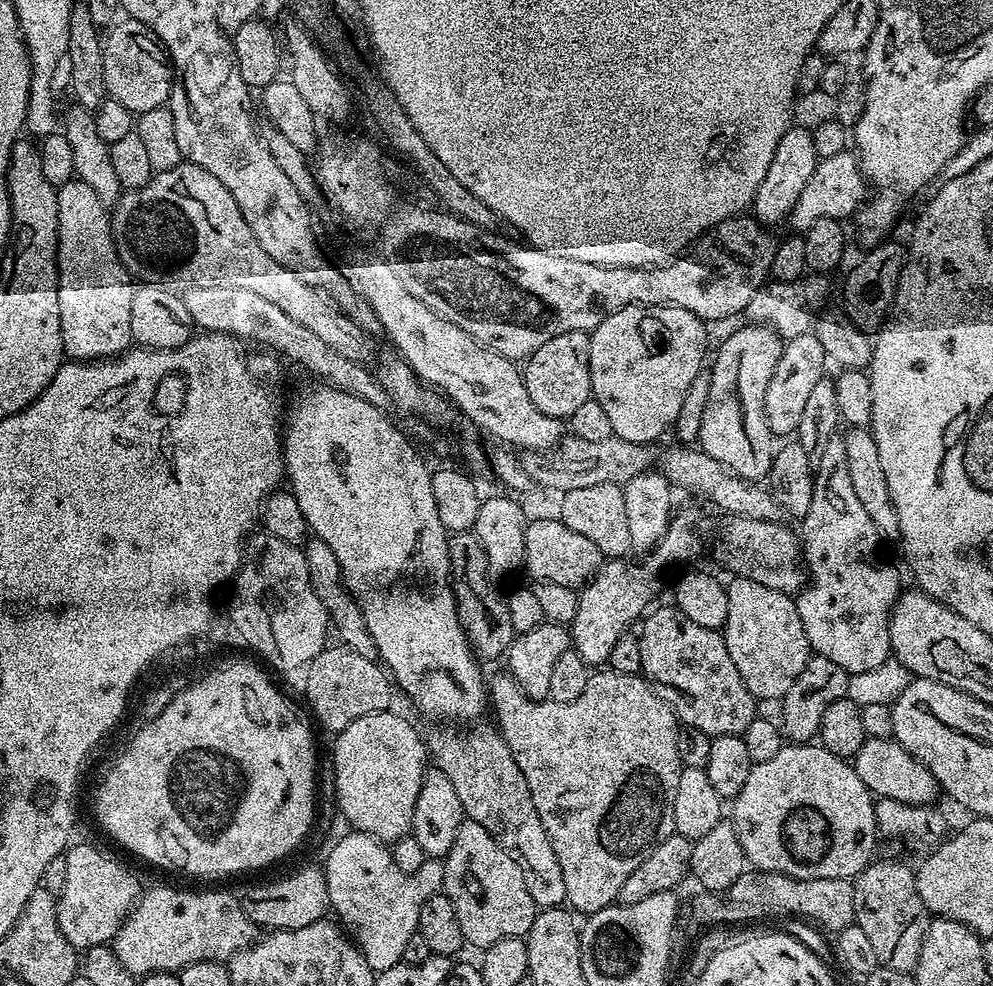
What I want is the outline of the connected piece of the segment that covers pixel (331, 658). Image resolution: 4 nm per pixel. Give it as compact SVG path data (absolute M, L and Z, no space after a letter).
M345 646L324 647L306 665L304 676L304 696L316 715L316 720L332 734L341 732L354 718L366 714L386 712L393 707L394 684L389 673L377 662L362 658L357 651Z

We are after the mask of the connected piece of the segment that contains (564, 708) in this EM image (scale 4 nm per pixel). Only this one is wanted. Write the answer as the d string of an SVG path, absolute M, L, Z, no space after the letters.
M596 670L586 682L586 690L574 702L550 699L529 700L516 686L516 679L501 674L487 681L491 707L496 707L498 731L518 762L518 770L530 786L534 810L546 826L554 846L554 858L562 866L569 909L591 914L617 903L622 882L642 866L658 842L675 833L674 790L678 790L681 762L678 758L678 721L672 707L658 698L643 675Z

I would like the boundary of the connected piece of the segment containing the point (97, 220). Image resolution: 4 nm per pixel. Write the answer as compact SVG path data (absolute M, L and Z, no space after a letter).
M75 178L59 185L56 197L56 270L60 273L58 314L65 357L72 362L115 358L129 351L134 344L130 334L134 280L116 253L109 209L86 182Z

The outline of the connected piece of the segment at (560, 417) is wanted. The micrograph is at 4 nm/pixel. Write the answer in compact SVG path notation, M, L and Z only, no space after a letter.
M571 332L558 334L558 338L550 338L534 350L522 368L526 394L530 394L530 402L542 414L553 416L555 420L564 422L582 406L582 402L590 399L592 383L590 382L590 366L588 365L587 332Z

